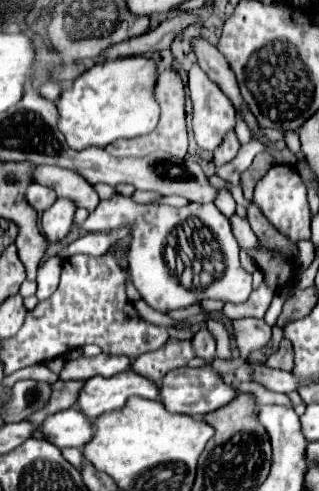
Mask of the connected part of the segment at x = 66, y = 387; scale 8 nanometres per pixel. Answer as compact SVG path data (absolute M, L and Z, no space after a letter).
M56 381L52 383L52 399L50 403L34 413L32 417L28 417L34 425L40 425L40 421L44 421L46 417L58 413L58 411L64 411L68 407L74 407L78 403L78 395L80 395L80 389L84 387L82 381Z

